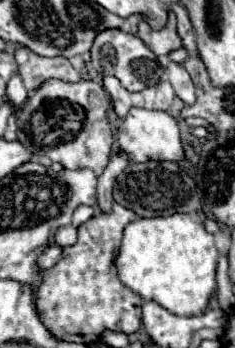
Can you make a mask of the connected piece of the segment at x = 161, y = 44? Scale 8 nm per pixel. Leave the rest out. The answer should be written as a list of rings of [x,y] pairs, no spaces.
[[[169,16],[169,22],[163,30],[153,30],[147,22],[139,22],[139,34],[137,34],[157,56],[169,54],[171,50],[181,48],[181,40],[177,36],[177,24],[175,16]]]

